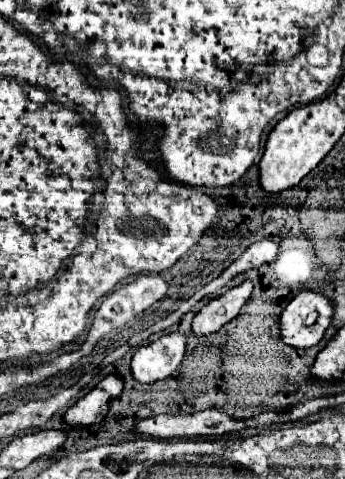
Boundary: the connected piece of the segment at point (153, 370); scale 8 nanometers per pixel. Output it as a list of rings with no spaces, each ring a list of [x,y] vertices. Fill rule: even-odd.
[[[175,330],[147,346],[141,346],[131,360],[133,376],[145,384],[171,376],[185,356],[185,338],[185,332]]]

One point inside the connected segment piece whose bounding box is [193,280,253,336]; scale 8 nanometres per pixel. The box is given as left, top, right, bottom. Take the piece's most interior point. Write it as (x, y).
(220, 310)

